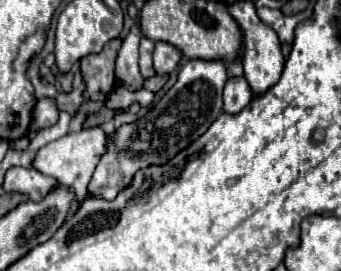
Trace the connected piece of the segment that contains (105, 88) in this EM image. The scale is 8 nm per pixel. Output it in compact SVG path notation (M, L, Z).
M121 39L109 41L99 55L81 59L81 77L85 81L83 97L103 103L115 89L115 59L121 49Z

